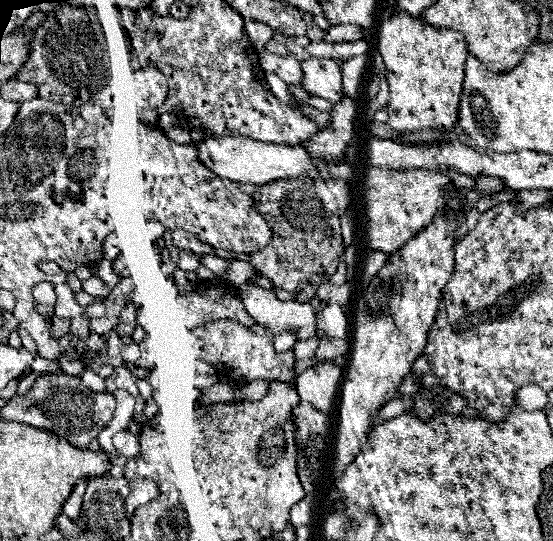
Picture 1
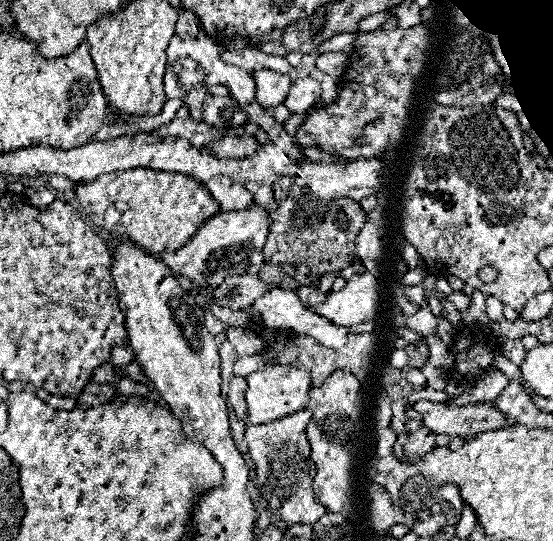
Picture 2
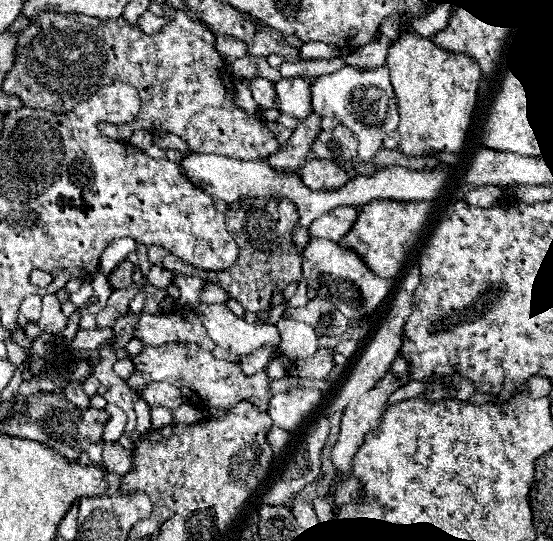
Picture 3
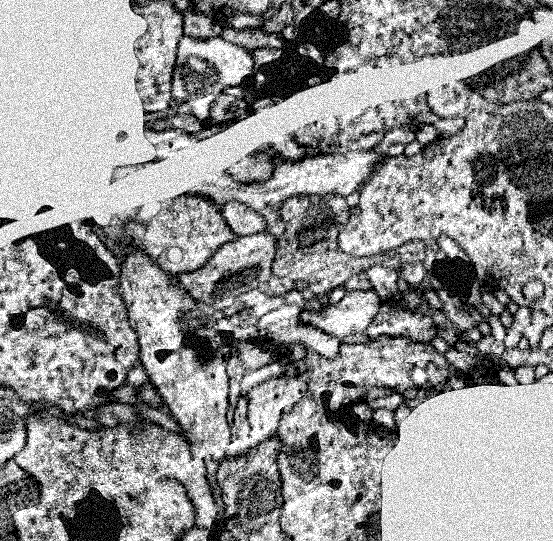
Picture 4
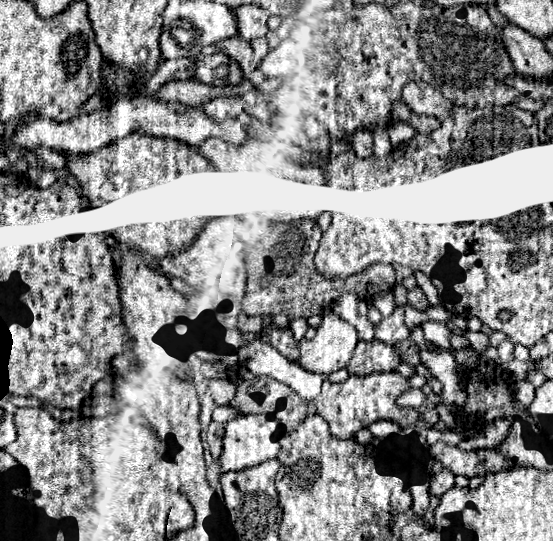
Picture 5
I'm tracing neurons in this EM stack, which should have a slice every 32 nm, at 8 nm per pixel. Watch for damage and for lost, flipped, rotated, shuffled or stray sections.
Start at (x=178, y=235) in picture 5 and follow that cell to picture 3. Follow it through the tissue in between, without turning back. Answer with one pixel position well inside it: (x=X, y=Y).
(x=399, y=239)

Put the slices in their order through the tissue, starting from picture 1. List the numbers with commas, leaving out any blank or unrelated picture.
1, 3, 4, 2, 5

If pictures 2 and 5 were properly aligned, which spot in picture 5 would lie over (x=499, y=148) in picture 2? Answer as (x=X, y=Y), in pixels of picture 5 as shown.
(x=515, y=143)

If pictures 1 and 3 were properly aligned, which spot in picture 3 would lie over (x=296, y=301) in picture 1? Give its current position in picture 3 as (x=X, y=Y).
(x=262, y=322)

